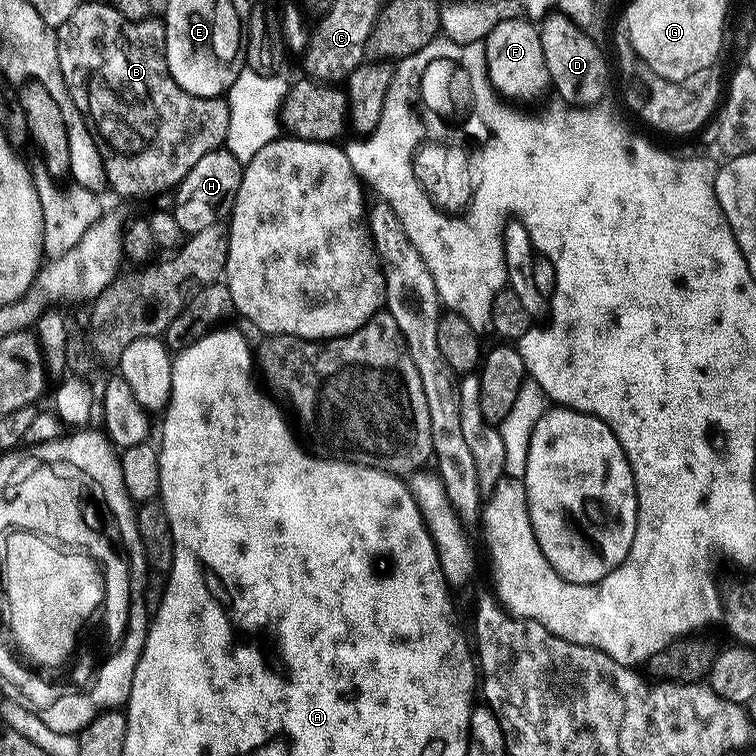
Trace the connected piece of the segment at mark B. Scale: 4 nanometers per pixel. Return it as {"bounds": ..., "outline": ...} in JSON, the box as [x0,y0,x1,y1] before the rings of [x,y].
{"bounds":[56,2,230,196],"outline":[[[86,2],[56,29],[58,62],[64,84],[77,100],[77,108],[90,126],[132,124],[136,106],[144,106],[152,120],[162,120],[164,154],[152,154],[146,168],[142,158],[136,162],[104,162],[107,187],[120,196],[148,196],[163,188],[173,189],[202,158],[224,144],[230,114],[227,99],[218,96],[191,96],[174,82],[166,62],[166,30],[160,18],[131,20],[122,18],[111,3]]]}

